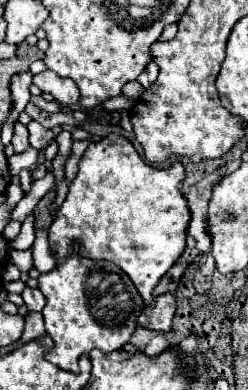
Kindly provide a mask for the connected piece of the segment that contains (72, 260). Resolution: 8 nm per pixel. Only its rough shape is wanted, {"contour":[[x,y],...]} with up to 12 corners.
{"contour":[[76,253],[40,275],[44,357],[128,343],[144,309],[116,263]]}

